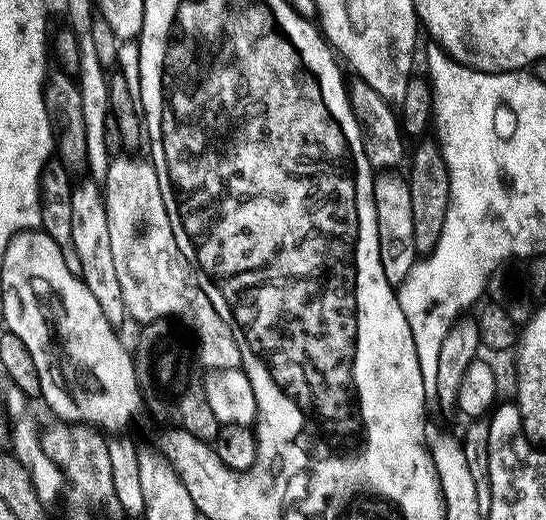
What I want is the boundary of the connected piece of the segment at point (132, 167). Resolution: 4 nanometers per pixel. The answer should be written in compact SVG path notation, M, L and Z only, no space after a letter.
M118 155L110 161L106 175L104 178L104 198L106 204L106 211L107 211L107 223L108 223L108 238L111 244L111 251L112 251L112 264L116 271L116 279L119 281L120 287L120 295L122 296L123 307L126 310L127 314L131 318L133 316L138 323L145 323L148 321L156 321L159 319L175 319L174 317L179 317L182 322L185 323L189 328L192 330L194 328L193 336L196 338L198 336L197 344L200 346L200 353L203 358L206 357L210 361L214 361L213 368L215 370L222 370L222 369L237 369L242 364L242 360L240 359L240 347L236 347L236 343L232 339L232 331L228 328L224 322L222 322L219 317L213 316L214 308L212 307L212 299L208 297L208 295L204 295L204 291L200 287L200 283L196 279L196 275L194 274L194 268L188 263L188 259L184 259L184 255L180 255L180 247L176 247L176 235L172 235L172 223L168 219L168 211L164 207L164 195L160 195L160 179L156 175L156 171L154 170L153 165L150 164L149 160L143 159L142 161L138 157L126 157L127 155Z

